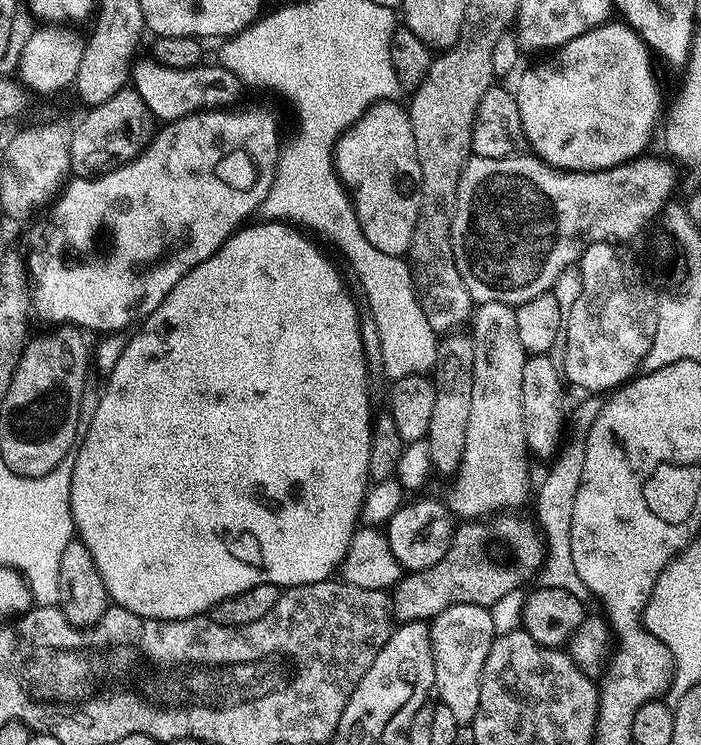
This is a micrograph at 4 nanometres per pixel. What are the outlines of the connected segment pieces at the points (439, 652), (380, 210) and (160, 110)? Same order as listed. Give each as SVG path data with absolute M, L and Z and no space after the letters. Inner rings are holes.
M459 604L458 606L450 606L446 610L442 610L442 614L438 614L430 622L430 635L432 638L432 661L434 662L434 678L436 683L434 685L435 695L440 695L440 700L446 707L452 711L452 716L458 723L464 724L464 726L471 725L472 719L476 717L476 711L478 710L478 698L480 697L480 691L482 690L482 670L486 666L486 658L490 654L490 646L493 640L496 639L498 633L494 630L494 618L492 617L489 609L478 606L477 604Z
M378 102L365 112L361 120L356 121L339 140L334 149L336 173L348 189L352 203L356 205L356 217L362 226L362 232L370 236L370 242L382 250L382 254L390 254L401 258L409 255L416 223L420 217L420 183L425 183L425 176L418 162L418 150L414 146L414 130L408 121L408 113L403 107L396 108L392 116L387 116L389 105ZM396 228L404 231L404 236L392 236Z
M151 58L140 61L137 59L130 68L130 84L136 89L142 102L146 102L153 117L160 122L177 120L191 112L207 109L209 105L231 105L233 103L231 100L242 91L239 78L230 74L230 70L226 70L219 63L207 64L186 70L174 70L170 66L162 66Z

